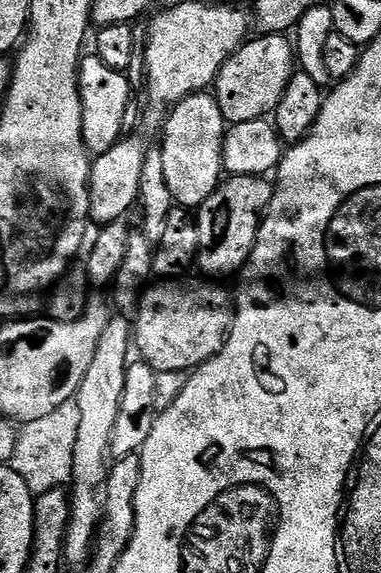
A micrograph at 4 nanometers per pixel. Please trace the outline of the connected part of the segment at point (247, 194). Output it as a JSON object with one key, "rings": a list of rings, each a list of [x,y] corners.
{"rings":[[[231,175],[223,178],[218,188],[203,201],[201,207],[197,208],[200,245],[196,267],[206,274],[203,276],[237,276],[246,266],[256,245],[262,217],[266,214],[266,206],[274,196],[274,188],[275,184],[261,175]]]}

